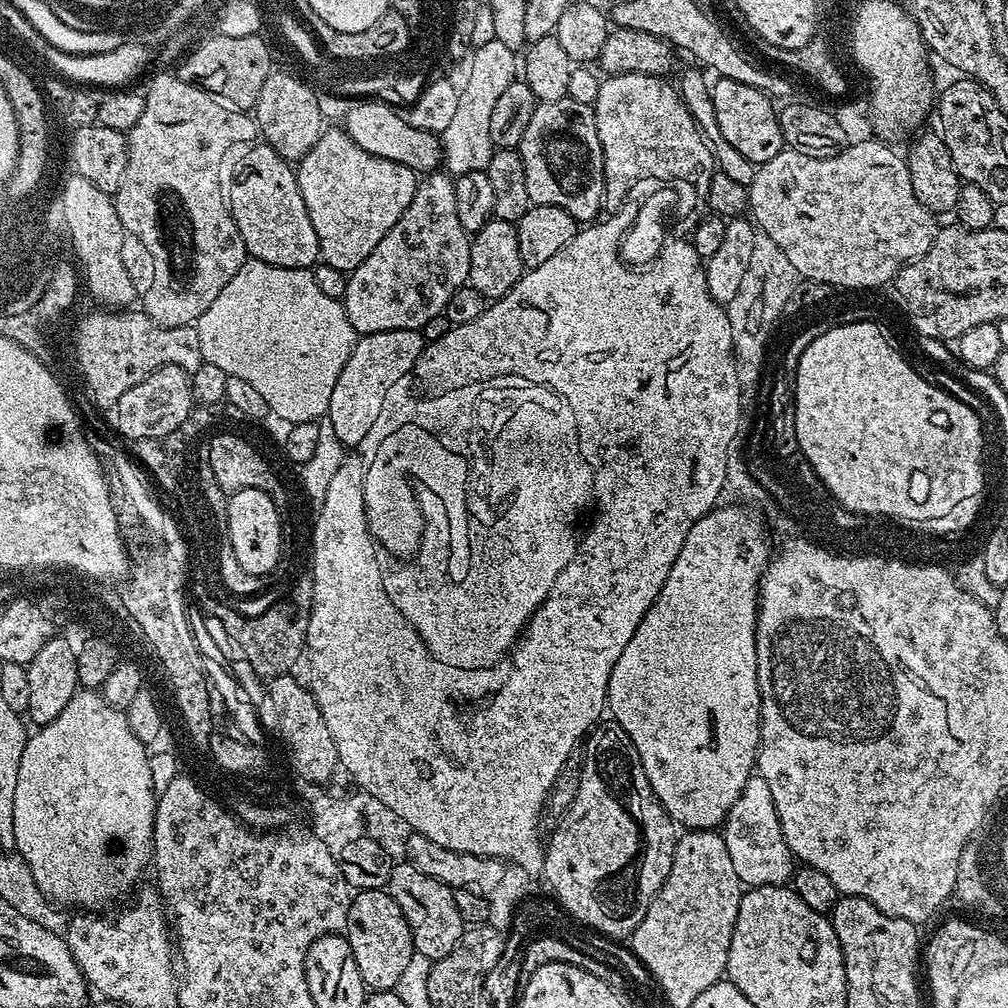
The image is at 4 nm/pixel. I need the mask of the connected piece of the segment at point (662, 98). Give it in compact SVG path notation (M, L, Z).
M619 72L616 76L605 75L600 81L598 98L594 105L596 114L596 129L598 130L598 142L602 142L602 158L604 159L604 208L615 210L619 208L621 202L628 197L628 192L637 187L639 180L660 180L661 185L670 186L676 192L676 205L674 209L674 220L687 230L695 229L705 215L708 207L708 195L710 194L710 178L714 171L714 157L709 141L704 141L704 136L700 133L697 117L690 114L686 102L680 97L679 91L675 87L668 85L667 79L659 76L647 76L646 74L634 74L633 72Z

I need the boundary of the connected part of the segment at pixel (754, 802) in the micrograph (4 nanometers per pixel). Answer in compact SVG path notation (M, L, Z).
M758 774L749 778L738 802L734 802L728 812L728 818L722 825L722 835L741 885L757 888L787 885L791 881L798 864L782 834L778 810L770 794L770 786L766 786L766 778Z

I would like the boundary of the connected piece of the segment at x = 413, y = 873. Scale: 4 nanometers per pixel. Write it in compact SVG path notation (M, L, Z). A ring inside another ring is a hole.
M393 863L388 876L386 891L402 906L402 914L406 914L406 922L412 931L412 941L417 952L426 954L426 958L437 960L446 958L450 950L460 941L466 923L459 908L455 904L455 891L448 888L438 878L430 878L430 874L422 874L413 864Z

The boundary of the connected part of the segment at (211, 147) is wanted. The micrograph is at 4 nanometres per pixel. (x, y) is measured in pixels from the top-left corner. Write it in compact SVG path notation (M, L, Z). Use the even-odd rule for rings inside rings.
M158 73L142 95L142 118L126 133L128 161L122 182L114 193L118 222L122 222L128 239L124 265L134 282L144 315L167 328L195 325L199 316L210 310L210 302L218 298L222 286L249 259L224 188L222 192L220 175L231 160L239 161L252 147L258 136L256 121L247 111L232 107L197 84L186 82L179 74Z

